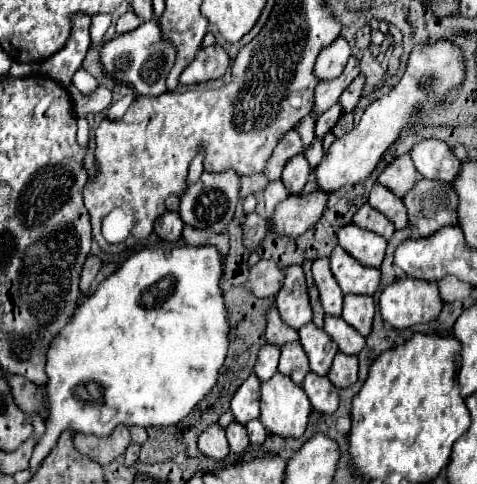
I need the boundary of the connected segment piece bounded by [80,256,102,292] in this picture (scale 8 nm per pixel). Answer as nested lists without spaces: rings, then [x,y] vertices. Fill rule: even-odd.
[[[88,256],[86,258],[86,264],[84,264],[84,270],[82,270],[82,280],[80,280],[80,290],[82,292],[88,292],[90,284],[94,282],[94,278],[100,270],[100,266],[102,266],[102,262],[100,262],[98,256]]]

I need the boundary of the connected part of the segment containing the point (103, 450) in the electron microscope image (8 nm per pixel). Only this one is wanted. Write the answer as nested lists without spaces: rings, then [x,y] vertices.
[[[118,424],[114,432],[106,438],[98,438],[94,434],[82,434],[82,432],[74,436],[74,446],[82,454],[98,460],[98,464],[102,466],[120,458],[126,452],[128,444],[130,444],[130,430],[124,424]]]

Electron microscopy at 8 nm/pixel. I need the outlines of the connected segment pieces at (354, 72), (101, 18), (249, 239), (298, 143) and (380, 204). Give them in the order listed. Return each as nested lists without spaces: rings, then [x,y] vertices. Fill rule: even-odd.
[[[350,58],[344,72],[328,82],[320,82],[316,92],[314,92],[314,104],[312,104],[312,114],[322,114],[326,112],[330,106],[334,106],[342,94],[342,90],[360,74],[360,60],[358,58]]]
[[[98,14],[92,18],[92,24],[90,24],[90,38],[92,38],[92,46],[98,46],[102,44],[102,38],[106,34],[110,26],[110,14]]]
[[[256,212],[248,214],[246,222],[242,224],[242,230],[244,230],[244,246],[248,250],[256,250],[268,234],[268,220],[258,216]]]
[[[292,128],[292,130],[278,142],[278,146],[274,148],[274,152],[272,152],[272,156],[270,156],[270,160],[268,160],[266,168],[264,168],[264,176],[268,178],[268,182],[280,180],[286,162],[288,162],[292,156],[300,154],[300,152],[302,152],[302,140],[300,140],[296,128]]]
[[[376,184],[372,188],[372,192],[370,192],[370,200],[368,202],[370,202],[370,206],[374,206],[382,214],[386,214],[386,218],[390,218],[398,230],[408,226],[406,206],[402,204],[402,198],[398,198],[390,188],[386,188],[382,184]]]

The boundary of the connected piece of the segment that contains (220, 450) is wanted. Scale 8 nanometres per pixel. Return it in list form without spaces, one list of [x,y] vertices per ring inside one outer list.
[[[212,424],[208,426],[198,440],[198,448],[204,456],[210,456],[214,460],[224,460],[230,452],[228,440],[226,440],[226,432],[222,430],[220,424]]]

